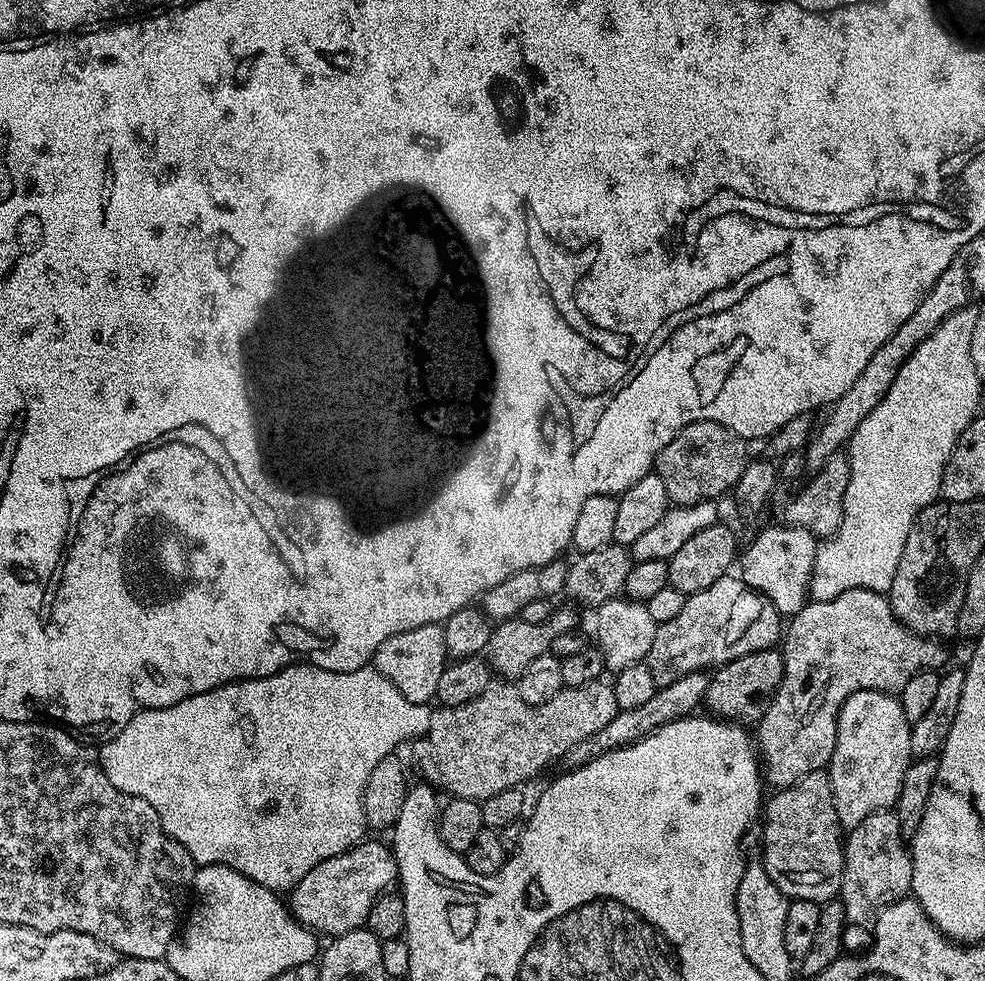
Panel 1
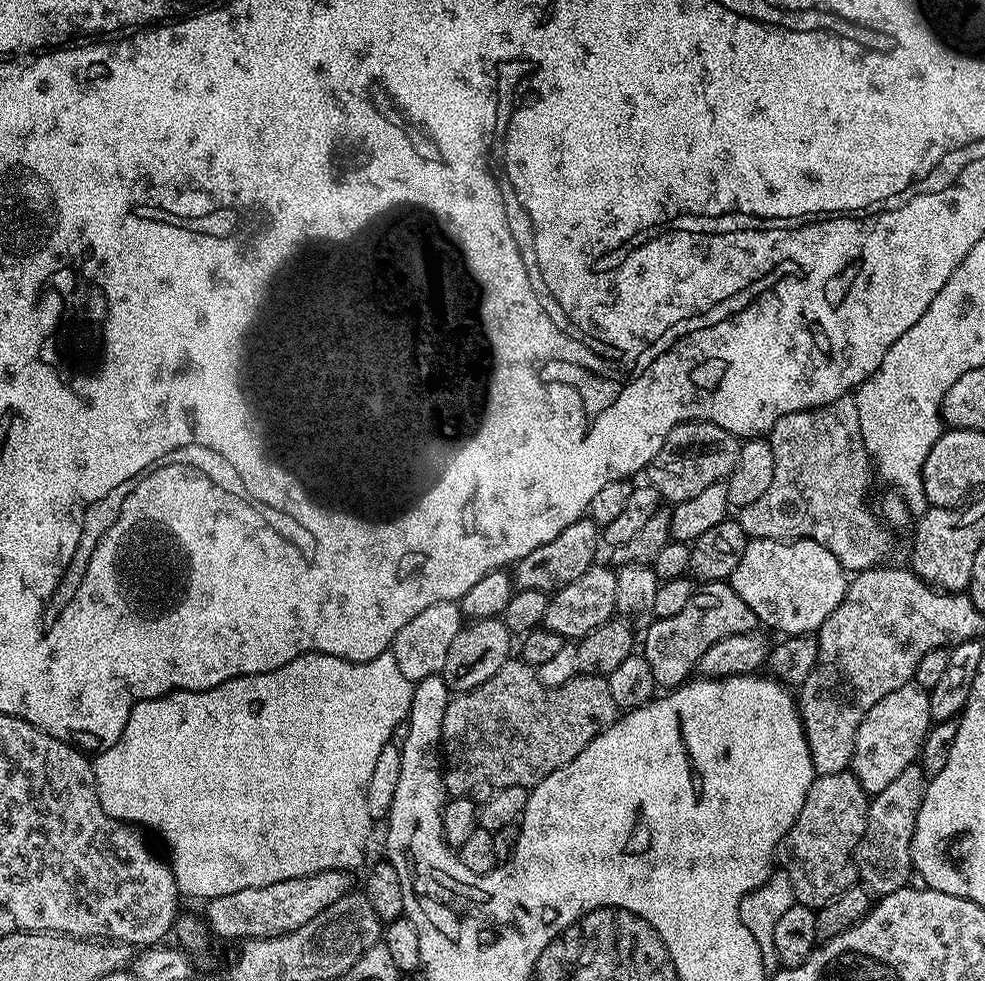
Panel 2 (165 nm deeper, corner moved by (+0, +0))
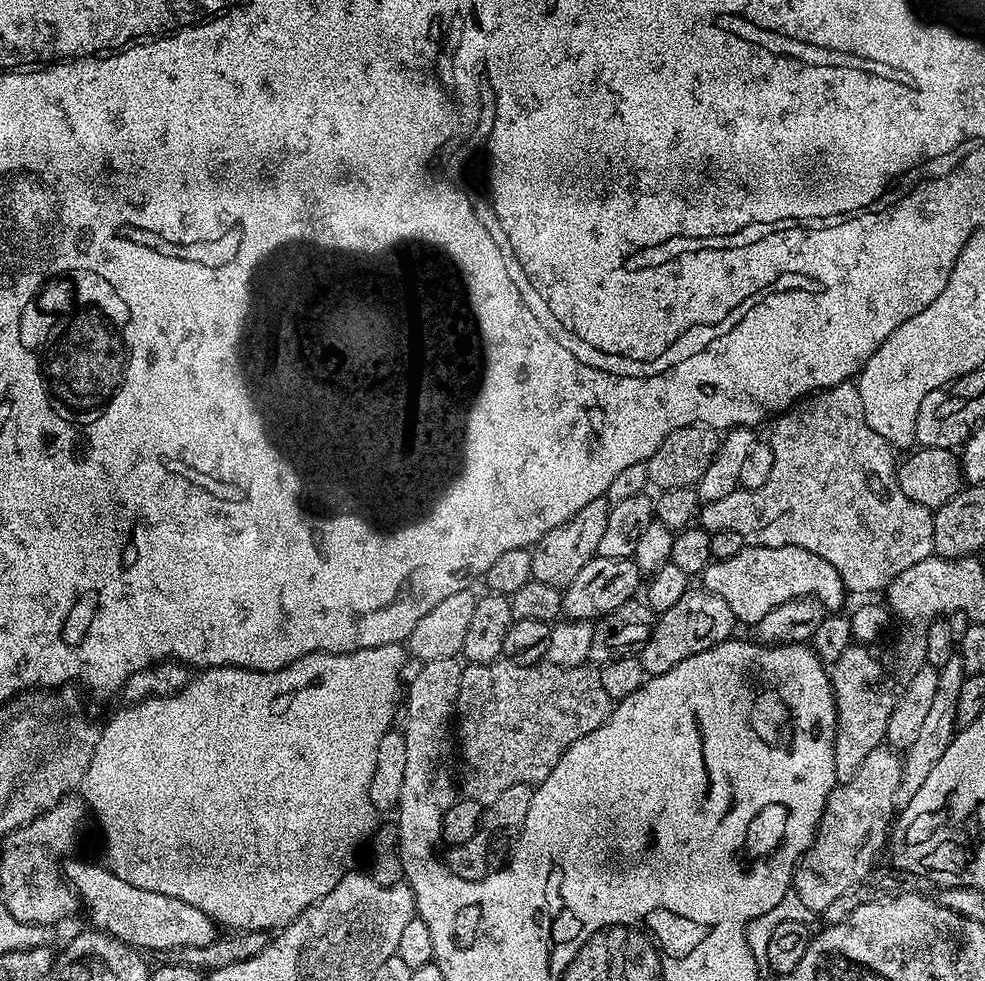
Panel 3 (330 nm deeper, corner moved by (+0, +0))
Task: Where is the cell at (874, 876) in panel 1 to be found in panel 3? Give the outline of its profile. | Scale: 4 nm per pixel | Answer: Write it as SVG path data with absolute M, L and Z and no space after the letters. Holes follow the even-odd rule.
M953 658L938 671L940 677L938 678L938 687L932 705L930 705L930 711L927 712L926 719L922 722L918 738L906 749L902 756L904 762L902 766L902 782L898 782L898 794L896 795L897 801L901 805L908 804L910 798L914 798L914 794L918 794L922 782L926 782L930 770L934 770L934 766L938 766L938 758L942 758L942 754L946 754L950 742L958 731L956 726L958 693L962 690L962 682L966 675L964 667L961 666L959 659Z

